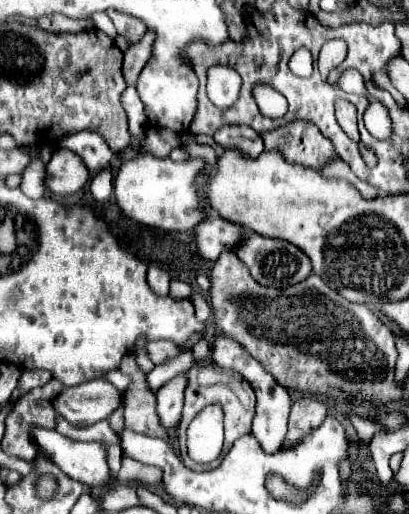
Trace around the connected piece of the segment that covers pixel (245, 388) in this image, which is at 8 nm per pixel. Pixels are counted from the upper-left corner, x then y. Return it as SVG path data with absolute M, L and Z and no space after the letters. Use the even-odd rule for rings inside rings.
M209 360L207 362L197 362L193 364L187 372L185 372L185 404L183 404L183 418L177 426L177 434L179 434L179 456L183 460L183 464L191 470L197 470L197 472L203 472L203 470L211 470L215 466L219 466L219 462L225 458L225 454L229 452L229 448L233 446L233 442L245 434L251 432L251 420L255 416L255 392L253 388L249 386L249 382L237 374L235 370L223 370L223 368L217 368L213 366ZM209 404L219 404L223 408L223 416L225 416L225 444L223 444L223 452L217 460L213 460L211 464L197 464L193 462L189 456L187 456L187 446L185 446L185 430L189 426L189 422Z

